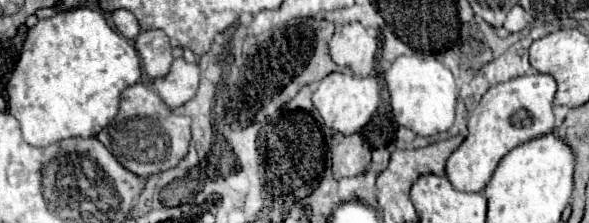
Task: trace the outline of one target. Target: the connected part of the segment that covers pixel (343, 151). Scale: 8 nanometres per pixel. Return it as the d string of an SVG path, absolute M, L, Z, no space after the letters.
M336 133L332 137L330 153L332 153L334 179L362 175L370 163L370 149L364 145L358 133L350 137Z

